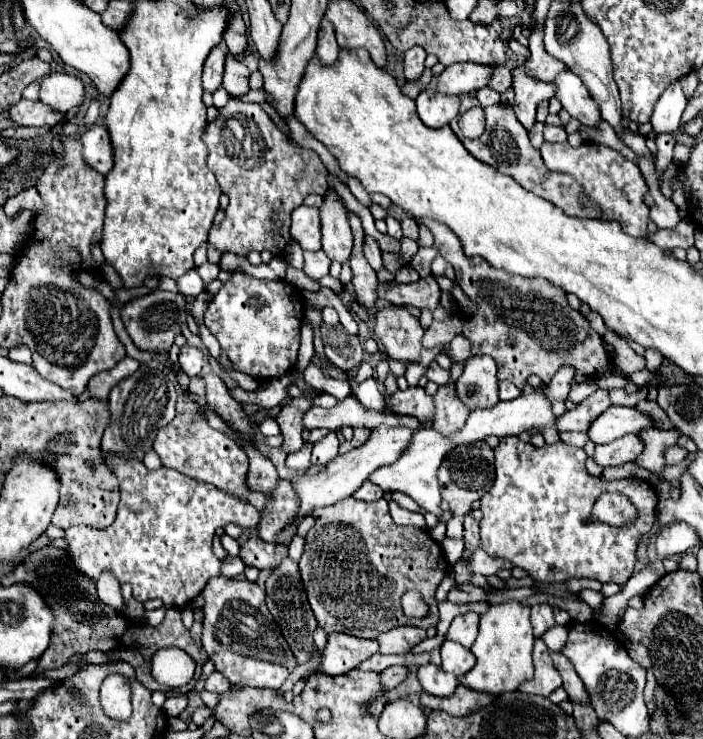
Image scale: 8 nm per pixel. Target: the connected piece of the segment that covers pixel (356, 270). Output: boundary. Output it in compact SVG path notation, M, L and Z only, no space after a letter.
M349 213L349 223L355 235L355 247L353 247L353 255L351 255L351 269L353 269L353 287L355 287L355 295L357 301L361 305L371 307L373 301L377 301L377 277L375 271L371 269L371 265L367 263L367 259L363 257L363 227L361 227L361 219L355 213Z

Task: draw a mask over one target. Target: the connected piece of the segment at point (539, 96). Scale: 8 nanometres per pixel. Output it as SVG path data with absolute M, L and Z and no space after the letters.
M513 61L511 65L511 75L513 75L513 91L515 91L515 115L521 121L521 125L529 131L535 125L535 109L543 99L551 99L557 91L555 83L545 83L545 81L535 81L531 79L523 65Z

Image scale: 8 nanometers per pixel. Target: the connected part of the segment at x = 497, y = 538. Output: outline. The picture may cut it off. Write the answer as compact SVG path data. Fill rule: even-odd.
M505 437L499 439L501 443L493 449L495 451L495 483L489 493L481 497L481 511L483 519L479 521L481 527L481 547L493 559L505 559L515 567L521 567L527 575L537 581L567 581L565 577L587 577L597 579L601 583L617 583L625 585L633 575L635 567L635 551L639 537L649 533L655 525L655 509L657 509L657 495L655 489L637 477L619 479L619 481L601 481L591 477L585 471L585 451L563 441L545 443L541 449L533 447L531 443L523 443L519 437ZM601 493L621 493L625 495L639 511L633 525L613 527L605 523L595 523L591 519L591 509Z

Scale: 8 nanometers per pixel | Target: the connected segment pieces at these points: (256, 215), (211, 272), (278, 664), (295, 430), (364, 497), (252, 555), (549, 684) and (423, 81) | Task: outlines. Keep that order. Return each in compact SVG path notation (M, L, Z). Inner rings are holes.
M229 99L229 103L223 109L219 109L217 119L207 125L203 139L205 139L205 145L209 147L209 161L207 161L209 169L215 171L221 191L229 195L229 207L225 209L227 215L221 225L211 227L209 245L221 253L245 255L249 251L261 253L267 249L275 257L283 257L279 253L283 253L285 247L291 243L289 225L291 225L293 209L297 209L309 193L323 195L329 189L327 179L325 179L327 171L319 155L315 151L291 145L287 135L279 131L279 127L271 121L271 117L257 103L239 103L237 99ZM229 119L239 119L239 125L245 129L245 143L235 143L237 141L235 131L231 131L231 127L225 127Z
M203 263L201 267L197 267L197 273L201 275L203 285L207 287L213 279L217 279L217 275L219 275L219 265L213 265L213 263Z
M213 577L203 589L205 621L203 647L215 669L221 671L235 687L269 687L279 689L289 673L297 667L289 645L265 605L265 591L251 581Z
M303 393L303 397L299 399L291 399L289 405L285 405L279 415L277 415L277 423L281 427L281 435L283 435L283 451L285 453L295 453L303 447L303 439L301 439L301 431L303 431L303 415L307 413L307 409L311 407L313 395Z
M365 481L365 483L353 493L353 497L355 497L355 499L361 499L361 501L379 501L379 499L383 497L383 491L381 491L377 485Z
M251 535L241 545L241 551L239 551L239 557L243 559L243 563L257 569L271 569L273 555L275 555L275 543L263 541L259 535Z
M535 639L533 647L533 665L535 665L535 675L531 681L521 683L519 691L521 693L533 693L541 697L549 697L557 687L561 687L561 675L557 673L549 649L541 639Z
M425 69L419 81L415 81L415 83L405 83L405 85L401 87L401 91L403 91L409 99L416 99L417 95L419 95L419 93L421 93L429 83L431 83L431 77L433 77L433 75L431 75L431 71L429 71L429 69Z

